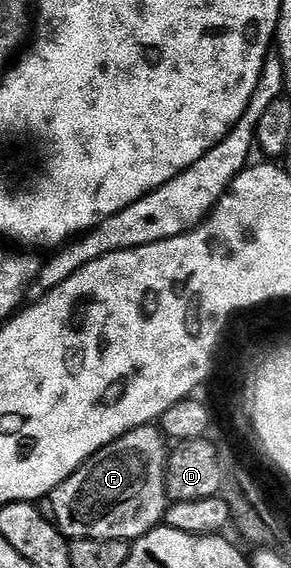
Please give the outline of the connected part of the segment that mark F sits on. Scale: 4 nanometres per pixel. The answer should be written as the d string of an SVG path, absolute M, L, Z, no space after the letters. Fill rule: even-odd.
M156 424L140 425L87 458L51 494L51 520L66 538L134 542L162 524L165 495L166 438Z

